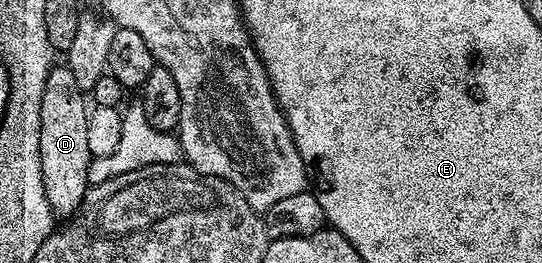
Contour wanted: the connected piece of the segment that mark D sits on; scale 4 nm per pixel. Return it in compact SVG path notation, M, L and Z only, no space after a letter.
M66 63L53 64L46 79L46 91L42 93L41 173L44 176L46 199L53 214L57 218L64 217L60 219L71 218L84 202L84 196L90 188L88 168L94 164L94 158L88 136L89 116L90 105L85 90L78 87L72 68Z

